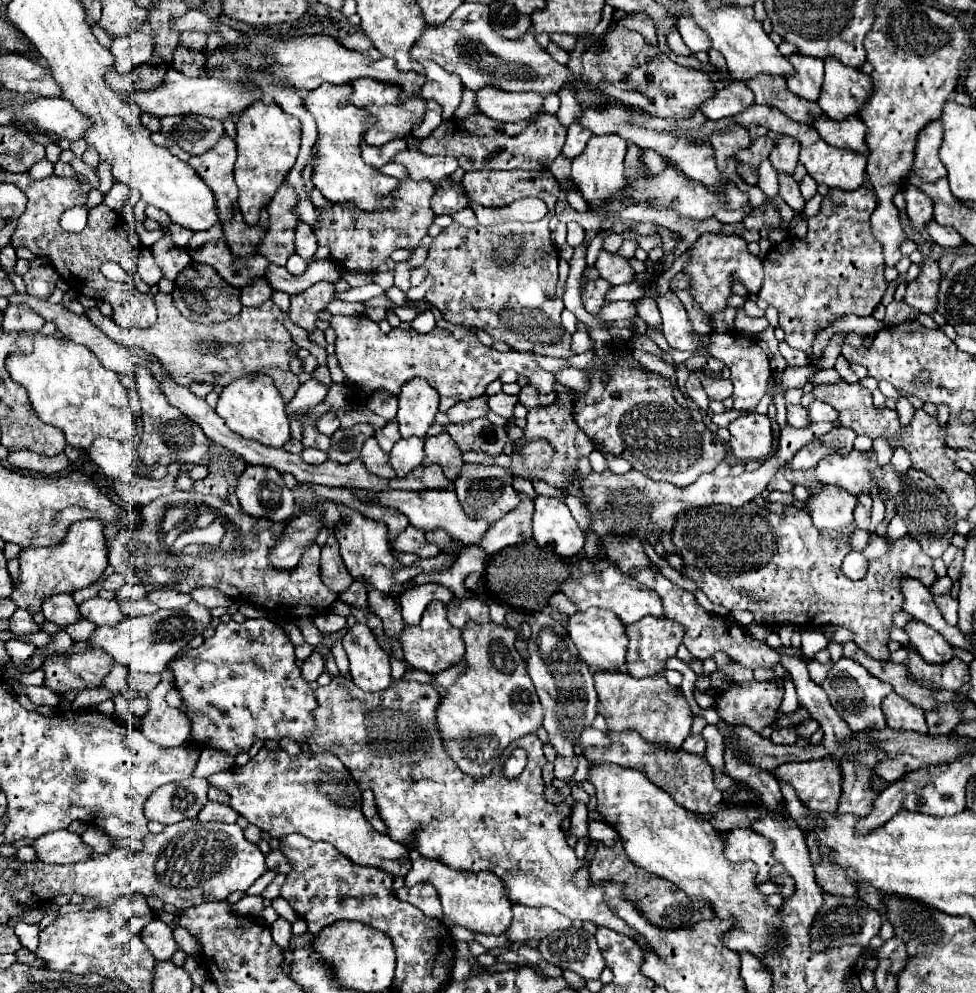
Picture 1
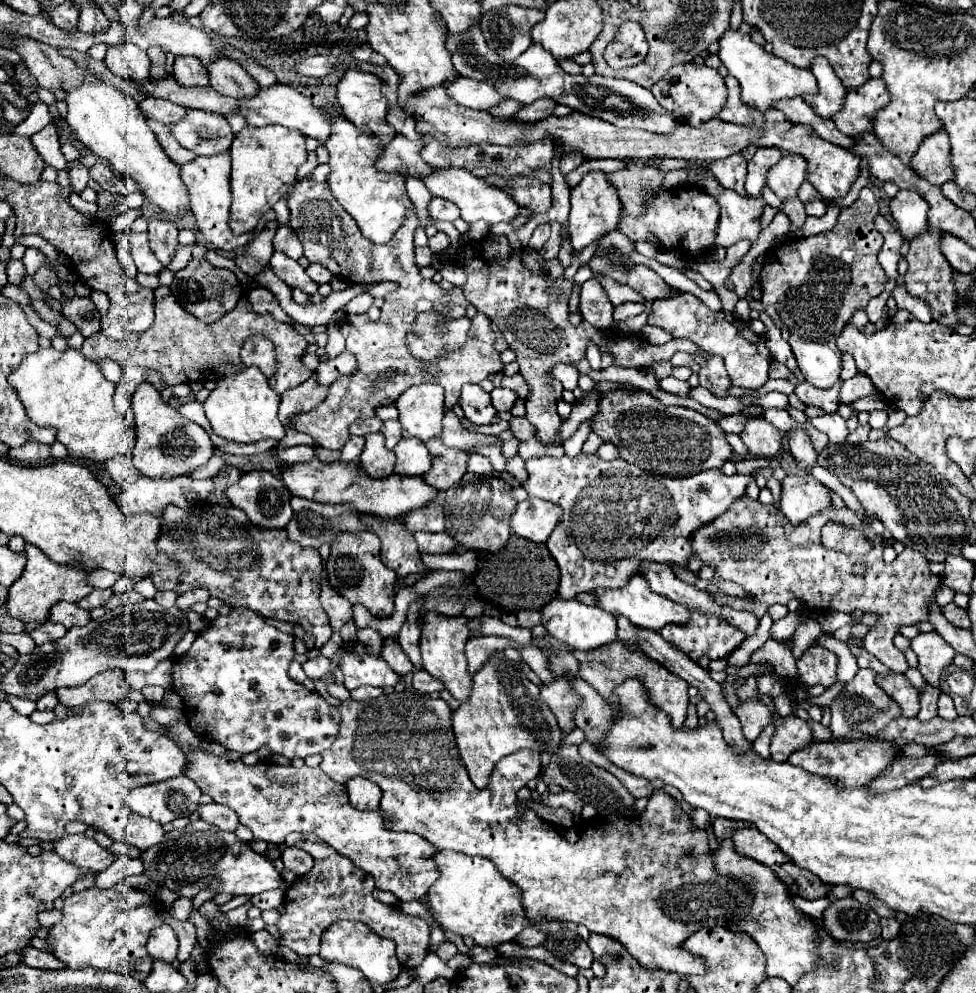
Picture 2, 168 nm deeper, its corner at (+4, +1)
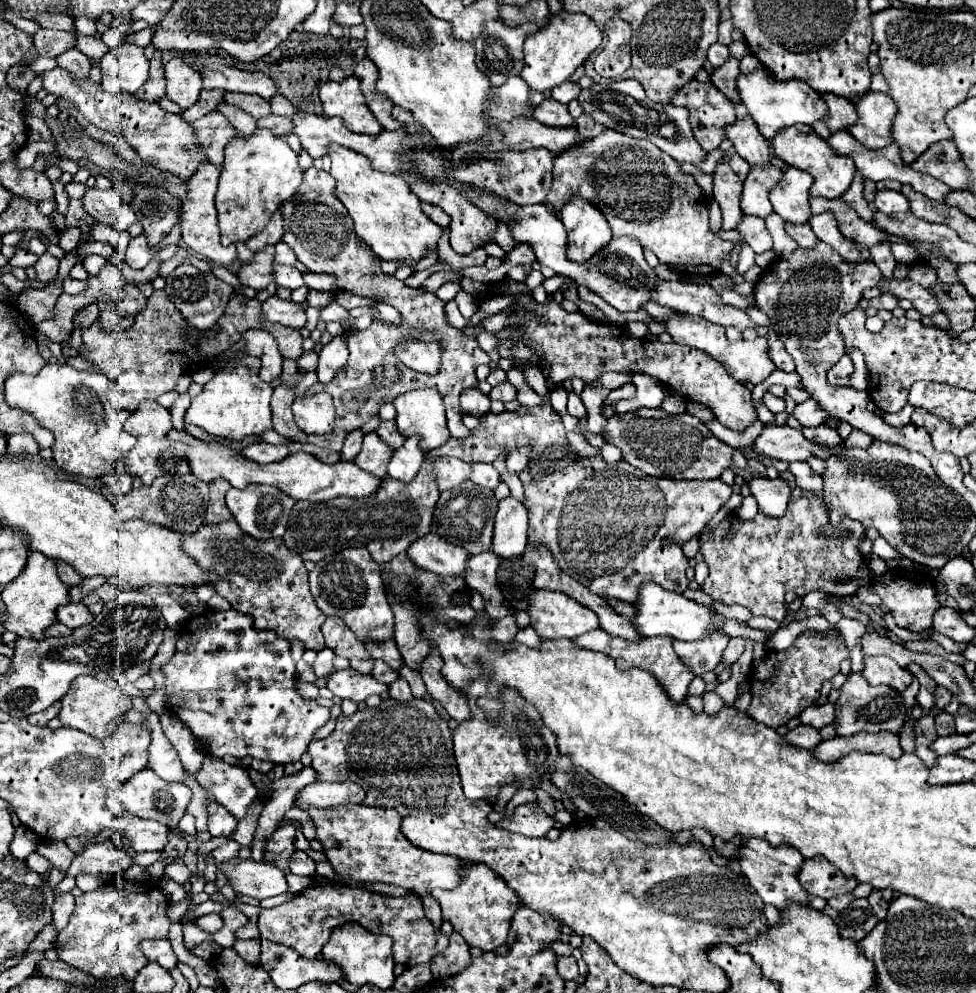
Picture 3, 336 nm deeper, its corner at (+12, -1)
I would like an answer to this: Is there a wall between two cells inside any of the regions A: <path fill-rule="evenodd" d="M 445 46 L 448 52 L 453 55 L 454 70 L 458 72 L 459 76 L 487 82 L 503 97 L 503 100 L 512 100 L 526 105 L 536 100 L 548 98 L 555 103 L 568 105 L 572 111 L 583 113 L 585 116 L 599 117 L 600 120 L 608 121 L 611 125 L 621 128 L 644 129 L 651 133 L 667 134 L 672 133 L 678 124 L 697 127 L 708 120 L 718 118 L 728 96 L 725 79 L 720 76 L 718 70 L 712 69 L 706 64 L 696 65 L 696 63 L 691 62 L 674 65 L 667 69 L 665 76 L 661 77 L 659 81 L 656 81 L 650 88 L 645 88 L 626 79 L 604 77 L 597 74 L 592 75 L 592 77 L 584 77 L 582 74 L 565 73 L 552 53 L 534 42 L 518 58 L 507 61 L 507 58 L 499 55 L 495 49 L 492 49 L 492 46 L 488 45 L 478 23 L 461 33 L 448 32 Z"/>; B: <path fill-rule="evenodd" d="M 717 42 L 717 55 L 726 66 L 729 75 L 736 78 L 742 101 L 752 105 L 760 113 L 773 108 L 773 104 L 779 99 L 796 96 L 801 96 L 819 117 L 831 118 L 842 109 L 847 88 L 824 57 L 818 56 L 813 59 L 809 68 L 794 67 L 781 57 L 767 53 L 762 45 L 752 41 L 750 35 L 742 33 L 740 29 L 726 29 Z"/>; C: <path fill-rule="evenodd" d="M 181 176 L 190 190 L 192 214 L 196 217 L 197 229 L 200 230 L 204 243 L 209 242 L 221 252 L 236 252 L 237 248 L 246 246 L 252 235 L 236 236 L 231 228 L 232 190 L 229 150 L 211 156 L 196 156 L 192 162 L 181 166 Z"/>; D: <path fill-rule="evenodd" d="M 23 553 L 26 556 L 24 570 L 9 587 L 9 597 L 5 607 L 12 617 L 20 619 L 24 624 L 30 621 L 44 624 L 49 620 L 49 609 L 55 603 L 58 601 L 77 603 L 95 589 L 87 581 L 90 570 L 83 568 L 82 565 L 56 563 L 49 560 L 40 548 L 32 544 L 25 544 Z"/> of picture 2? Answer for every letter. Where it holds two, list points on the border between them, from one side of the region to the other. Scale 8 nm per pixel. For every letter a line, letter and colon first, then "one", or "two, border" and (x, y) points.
A: two, border (650, 88), (650, 92), (655, 99), (679, 123)
B: two, border (809, 67), (816, 81), (816, 91), (808, 92), (801, 96)
C: one
D: one

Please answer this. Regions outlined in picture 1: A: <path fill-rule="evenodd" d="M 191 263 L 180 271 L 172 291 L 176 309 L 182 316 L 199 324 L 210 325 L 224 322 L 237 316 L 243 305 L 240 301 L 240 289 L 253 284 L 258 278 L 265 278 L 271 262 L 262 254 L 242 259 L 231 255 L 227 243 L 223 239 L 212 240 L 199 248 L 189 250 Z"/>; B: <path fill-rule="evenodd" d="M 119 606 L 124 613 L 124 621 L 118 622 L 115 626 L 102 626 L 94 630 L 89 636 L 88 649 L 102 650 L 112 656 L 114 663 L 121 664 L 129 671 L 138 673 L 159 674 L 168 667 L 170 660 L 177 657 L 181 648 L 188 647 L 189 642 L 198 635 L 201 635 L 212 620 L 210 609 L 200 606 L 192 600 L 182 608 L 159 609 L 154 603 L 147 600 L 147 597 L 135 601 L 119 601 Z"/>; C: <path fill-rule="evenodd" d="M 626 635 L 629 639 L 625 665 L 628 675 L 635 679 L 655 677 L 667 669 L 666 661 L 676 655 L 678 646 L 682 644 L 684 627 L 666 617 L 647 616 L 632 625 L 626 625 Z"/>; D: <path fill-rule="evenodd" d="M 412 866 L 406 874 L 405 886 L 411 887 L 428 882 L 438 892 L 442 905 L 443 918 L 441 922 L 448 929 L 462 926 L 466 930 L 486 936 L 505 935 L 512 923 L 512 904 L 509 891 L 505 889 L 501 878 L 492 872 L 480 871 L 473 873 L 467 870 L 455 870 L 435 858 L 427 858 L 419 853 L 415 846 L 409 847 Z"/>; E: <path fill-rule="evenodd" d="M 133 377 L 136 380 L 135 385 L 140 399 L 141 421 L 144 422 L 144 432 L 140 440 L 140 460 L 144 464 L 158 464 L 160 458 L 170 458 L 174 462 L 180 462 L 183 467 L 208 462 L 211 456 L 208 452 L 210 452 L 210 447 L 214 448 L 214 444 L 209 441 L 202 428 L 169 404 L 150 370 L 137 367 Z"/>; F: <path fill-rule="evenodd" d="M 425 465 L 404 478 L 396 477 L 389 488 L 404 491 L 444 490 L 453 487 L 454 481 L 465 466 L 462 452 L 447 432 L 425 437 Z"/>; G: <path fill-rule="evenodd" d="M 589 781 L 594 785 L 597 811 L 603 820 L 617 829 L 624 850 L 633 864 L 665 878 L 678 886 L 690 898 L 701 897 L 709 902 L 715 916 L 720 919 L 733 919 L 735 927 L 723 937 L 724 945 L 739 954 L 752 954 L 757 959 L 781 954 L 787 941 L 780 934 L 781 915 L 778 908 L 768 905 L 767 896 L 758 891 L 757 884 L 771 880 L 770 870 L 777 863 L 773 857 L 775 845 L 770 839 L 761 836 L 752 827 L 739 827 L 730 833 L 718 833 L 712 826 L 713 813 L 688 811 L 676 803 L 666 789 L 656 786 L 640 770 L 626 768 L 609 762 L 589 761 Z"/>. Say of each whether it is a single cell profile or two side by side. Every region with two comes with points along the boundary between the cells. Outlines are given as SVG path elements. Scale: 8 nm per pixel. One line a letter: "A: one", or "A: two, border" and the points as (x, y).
A: two, border (191, 263), (211, 265), (226, 281), (239, 289)
B: two, border (158, 609), (149, 614), (127, 615), (125, 617)
C: one
D: one
E: one
F: two, border (424, 466), (436, 465), (452, 483)
G: two, border (726, 834), (725, 856), (733, 862), (750, 860), (756, 866), (754, 880), (757, 883)

